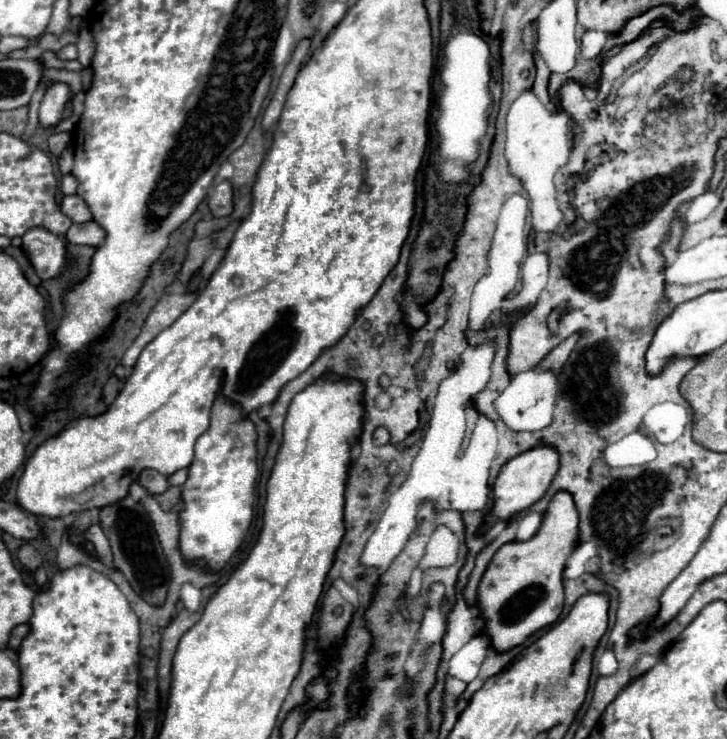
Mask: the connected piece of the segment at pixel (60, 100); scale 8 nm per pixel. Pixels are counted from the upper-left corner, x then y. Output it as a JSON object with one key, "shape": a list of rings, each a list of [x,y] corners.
{"shape":[[[55,82],[49,86],[49,90],[43,96],[41,108],[39,108],[39,124],[41,126],[55,126],[65,110],[65,104],[71,98],[71,86],[65,82]]]}

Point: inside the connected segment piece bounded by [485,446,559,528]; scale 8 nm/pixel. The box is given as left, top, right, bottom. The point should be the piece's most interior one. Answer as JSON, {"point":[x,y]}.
{"point":[521,482]}

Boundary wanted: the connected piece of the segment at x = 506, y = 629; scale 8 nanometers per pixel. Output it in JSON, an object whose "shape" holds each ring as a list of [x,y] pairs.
{"shape":[[[561,490],[551,498],[549,508],[547,508],[547,518],[543,516],[541,528],[529,540],[507,542],[493,556],[493,560],[481,580],[481,586],[479,586],[479,608],[487,620],[485,634],[491,636],[491,644],[497,650],[503,652],[503,650],[509,650],[509,648],[521,644],[527,636],[553,624],[559,618],[559,614],[563,610],[563,600],[565,600],[563,570],[565,570],[565,562],[573,554],[577,542],[579,542],[579,512],[575,510],[573,496],[567,494],[565,490]]]}

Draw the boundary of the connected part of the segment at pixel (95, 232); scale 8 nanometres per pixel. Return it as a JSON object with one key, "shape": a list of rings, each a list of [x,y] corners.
{"shape":[[[91,220],[91,222],[85,222],[85,224],[73,224],[67,232],[67,242],[101,246],[105,236],[107,236],[105,230],[95,220]]]}

